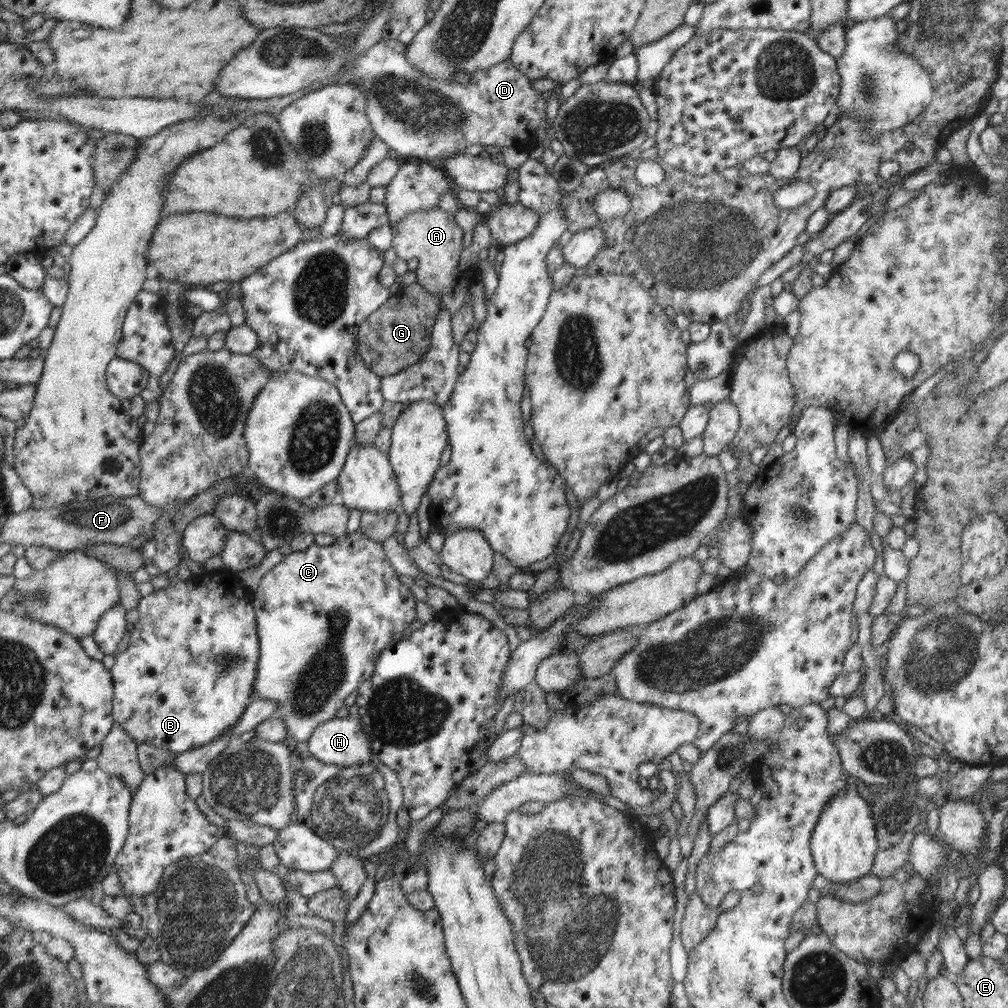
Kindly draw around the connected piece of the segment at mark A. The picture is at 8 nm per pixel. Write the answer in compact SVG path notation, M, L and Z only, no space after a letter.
M440 208L412 212L406 214L404 220L392 226L392 248L397 258L410 260L418 258L418 267L415 270L417 282L427 290L439 296L440 308L449 310L453 315L465 304L472 303L470 287L480 278L480 271L475 268L462 270L460 268L460 253L463 250L462 237L464 231L458 227L455 214L445 212Z

